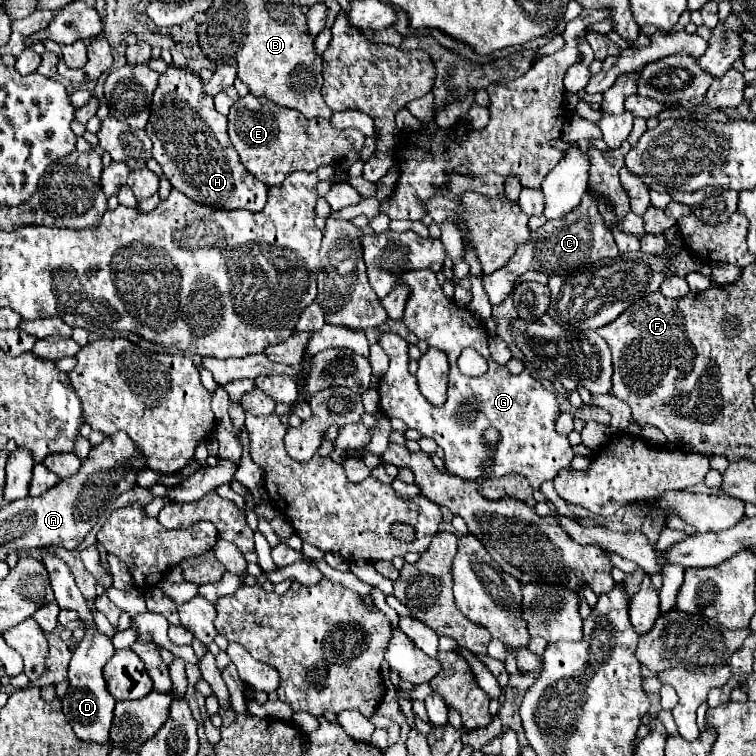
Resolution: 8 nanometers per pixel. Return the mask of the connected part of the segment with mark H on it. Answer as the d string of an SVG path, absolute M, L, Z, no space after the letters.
M170 64L160 76L152 98L146 134L154 144L152 156L160 164L164 176L176 190L184 192L194 202L226 210L244 208L258 212L264 208L268 186L246 172L238 160L228 138L226 116L216 112L214 96L206 96L204 80L192 70Z

